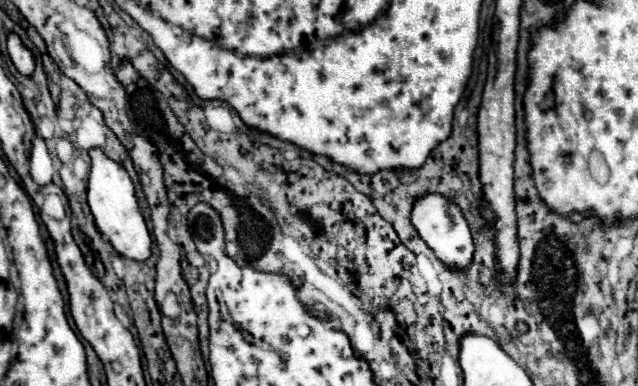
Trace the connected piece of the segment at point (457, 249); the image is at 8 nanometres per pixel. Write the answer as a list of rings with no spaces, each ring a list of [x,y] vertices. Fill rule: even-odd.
[[[424,193],[416,197],[412,209],[412,225],[416,227],[420,237],[428,243],[428,247],[438,255],[438,259],[444,261],[444,265],[456,269],[464,269],[470,265],[474,253],[472,233],[462,209],[448,197],[444,197],[442,193]]]

